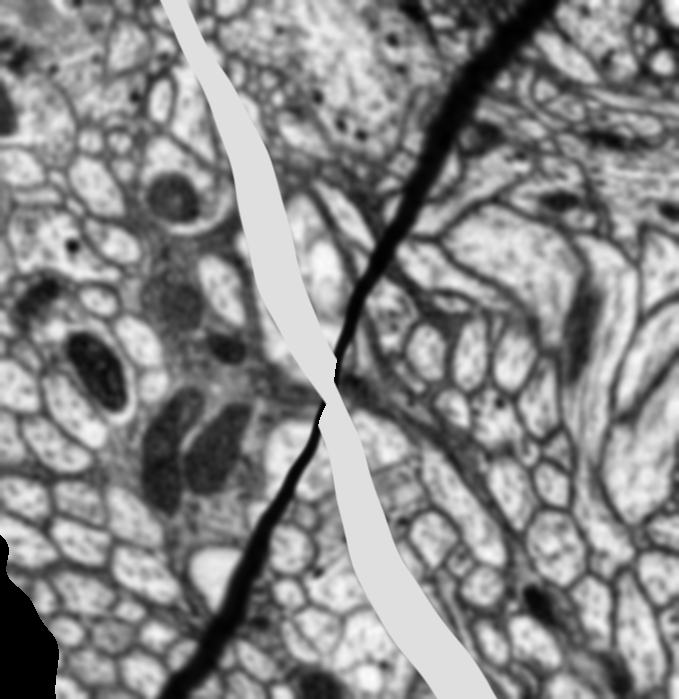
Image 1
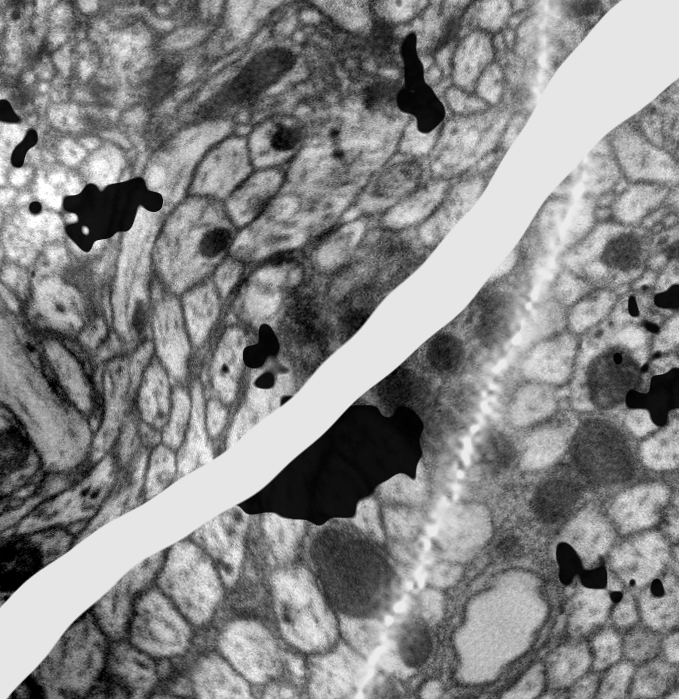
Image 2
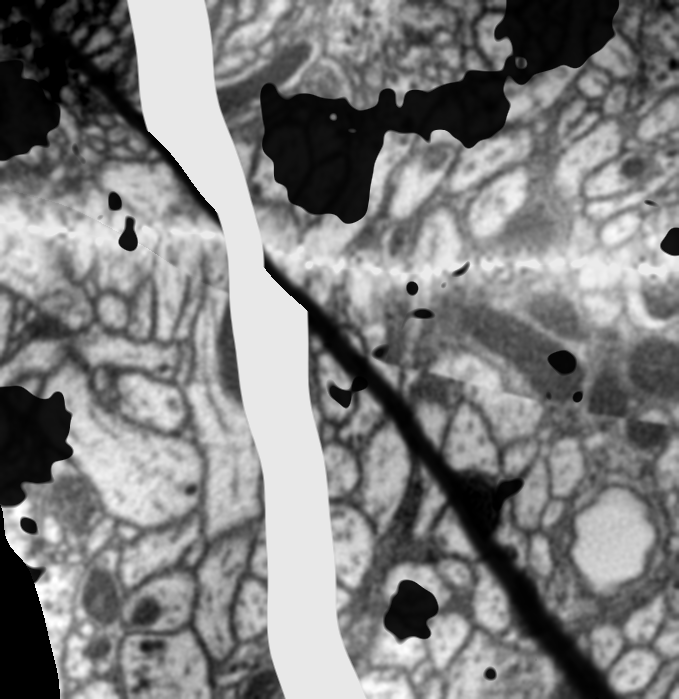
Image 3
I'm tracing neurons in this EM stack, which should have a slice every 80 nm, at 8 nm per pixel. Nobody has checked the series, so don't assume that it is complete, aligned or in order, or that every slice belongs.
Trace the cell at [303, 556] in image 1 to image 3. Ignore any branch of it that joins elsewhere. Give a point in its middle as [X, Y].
[532, 494]

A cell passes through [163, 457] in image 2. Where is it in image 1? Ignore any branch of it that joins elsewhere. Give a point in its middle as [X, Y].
[553, 486]

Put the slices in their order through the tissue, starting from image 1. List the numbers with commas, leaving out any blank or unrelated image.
1, 3, 2

